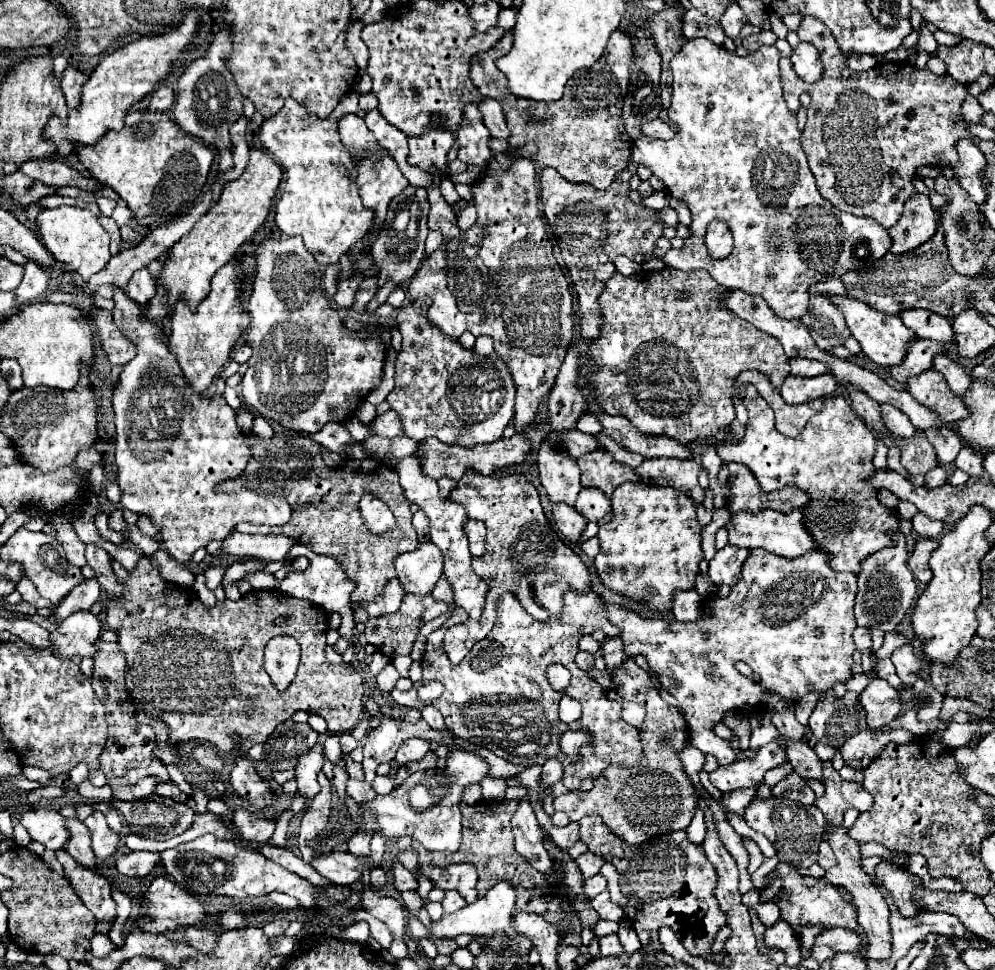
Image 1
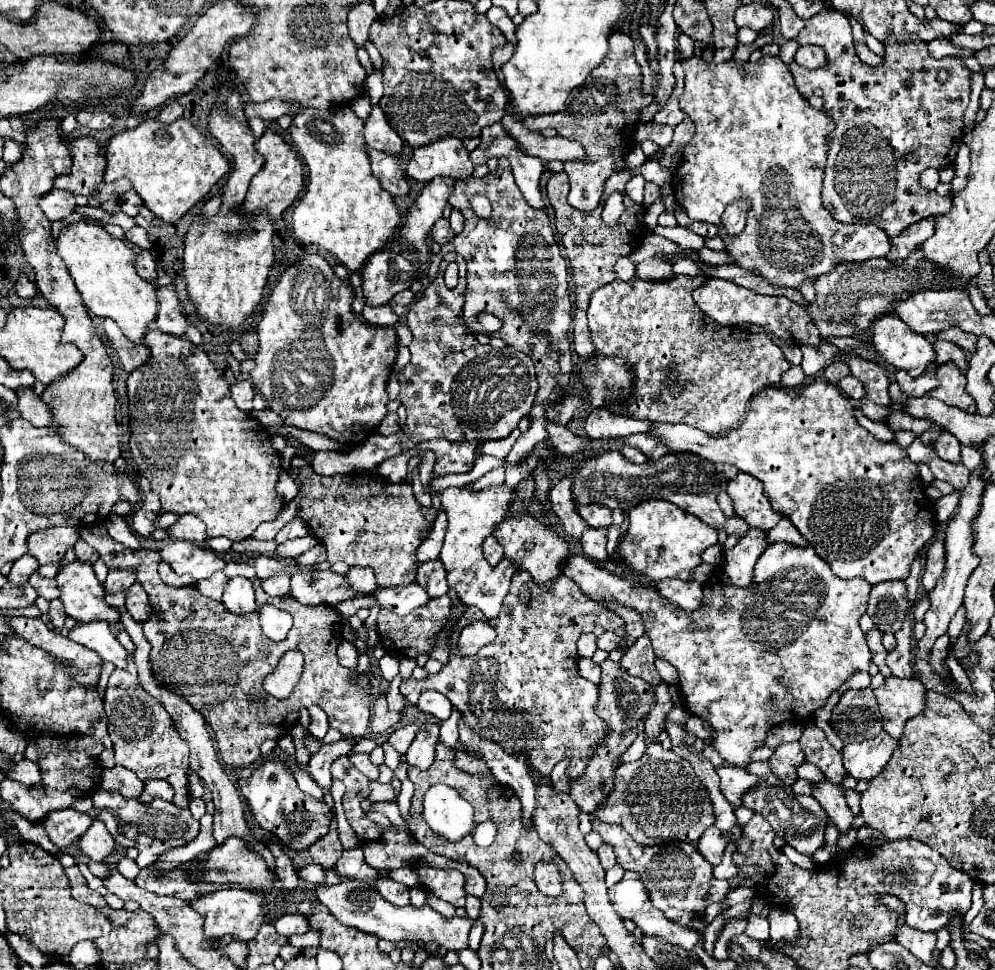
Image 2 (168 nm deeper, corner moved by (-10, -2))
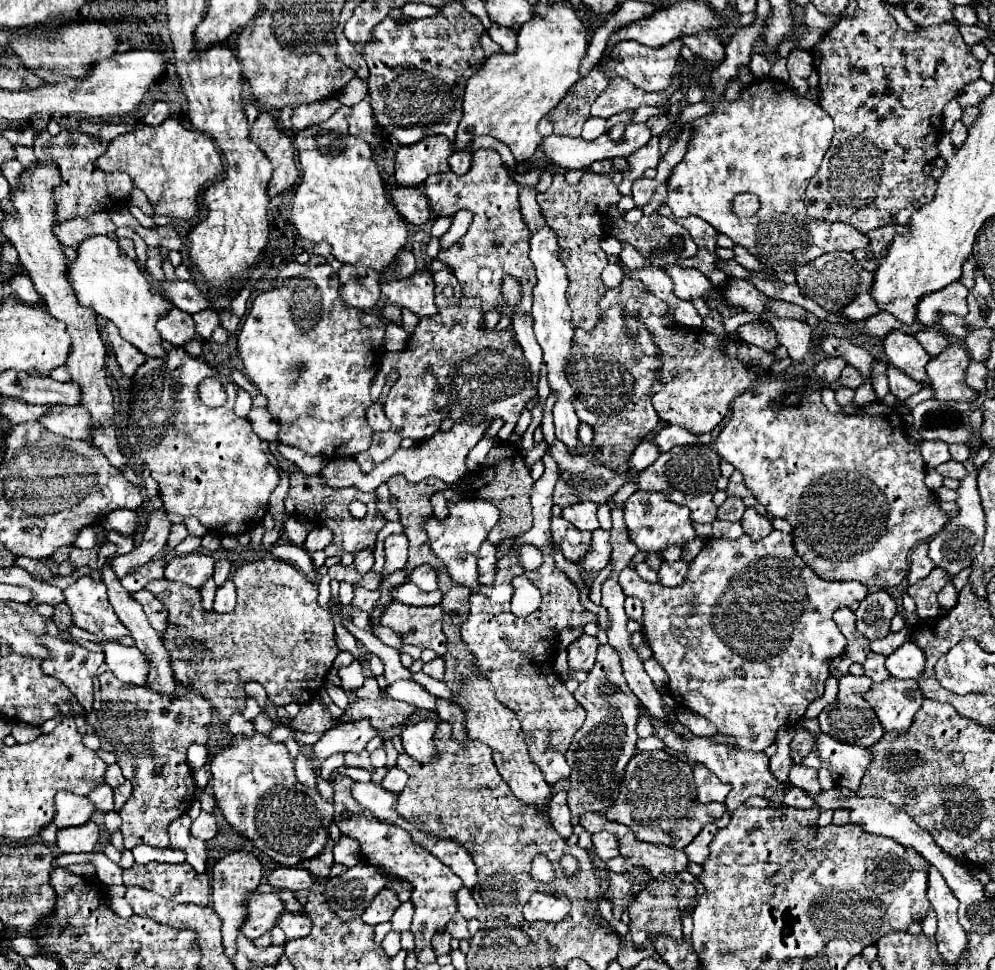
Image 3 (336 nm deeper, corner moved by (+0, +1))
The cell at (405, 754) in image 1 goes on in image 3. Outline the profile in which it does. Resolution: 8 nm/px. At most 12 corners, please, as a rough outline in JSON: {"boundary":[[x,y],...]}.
{"boundary":[[435,723],[407,725],[401,733],[405,753],[421,763],[435,755]]}

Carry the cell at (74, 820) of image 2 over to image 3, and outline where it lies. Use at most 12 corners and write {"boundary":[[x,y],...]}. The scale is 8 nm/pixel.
{"boundary":[[59,791],[53,823],[57,829],[91,819],[95,807],[87,797]]}

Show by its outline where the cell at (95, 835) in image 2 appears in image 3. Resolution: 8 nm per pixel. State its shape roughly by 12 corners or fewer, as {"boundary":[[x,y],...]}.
{"boundary":[[93,821],[57,831],[61,853],[91,853]]}

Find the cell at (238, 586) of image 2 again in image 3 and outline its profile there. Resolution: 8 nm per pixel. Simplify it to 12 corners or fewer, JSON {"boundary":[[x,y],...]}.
{"boundary":[[227,579],[215,591],[213,609],[231,613],[235,609],[235,583]]}

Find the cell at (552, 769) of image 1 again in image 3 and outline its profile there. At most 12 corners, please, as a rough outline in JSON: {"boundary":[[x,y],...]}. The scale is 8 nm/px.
{"boundary":[[567,791],[553,795],[549,813],[555,831],[571,837]]}

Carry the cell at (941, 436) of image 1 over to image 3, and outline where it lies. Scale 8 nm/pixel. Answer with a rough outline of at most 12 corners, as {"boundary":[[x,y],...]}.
{"boundary":[[923,441],[921,455],[927,467],[951,459],[949,445]]}

